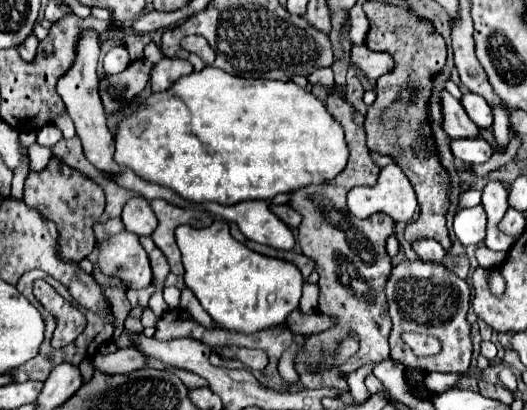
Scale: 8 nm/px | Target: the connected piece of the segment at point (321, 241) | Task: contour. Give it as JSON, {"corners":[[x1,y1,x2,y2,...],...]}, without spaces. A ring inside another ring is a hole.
{"corners":[[331,94,327,98,327,108,335,116,337,122,347,132,347,144,351,150,349,162,345,170,323,184,311,184,297,192,293,192,291,206,303,216,299,224,299,246,301,252,315,262,315,270,319,272,319,306,321,314,329,314,335,318,335,324,319,334,305,336,305,353,294,358,294,368,299,374,299,384,307,390,311,388,337,388,339,394,349,390,347,376,365,364,379,364,389,358,389,332,391,318,387,314,387,298,385,298,385,282,391,272,391,258,385,252,385,240,393,234,393,220,387,214,373,214,365,220,355,218,345,204,345,196,355,186,373,186,379,176,379,166,371,160,369,148,365,144,365,130,353,122,355,106,347,100],[347,334,359,336,359,350,345,364,336,370,327,372,309,372,307,368,320,361,333,358,338,343]]}

